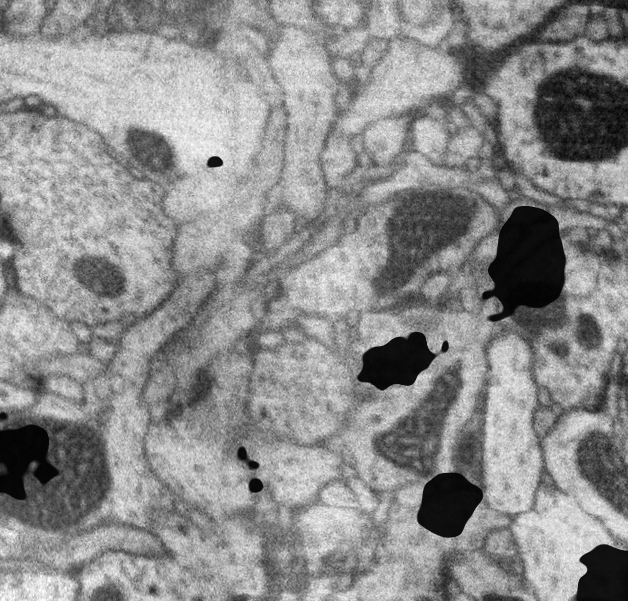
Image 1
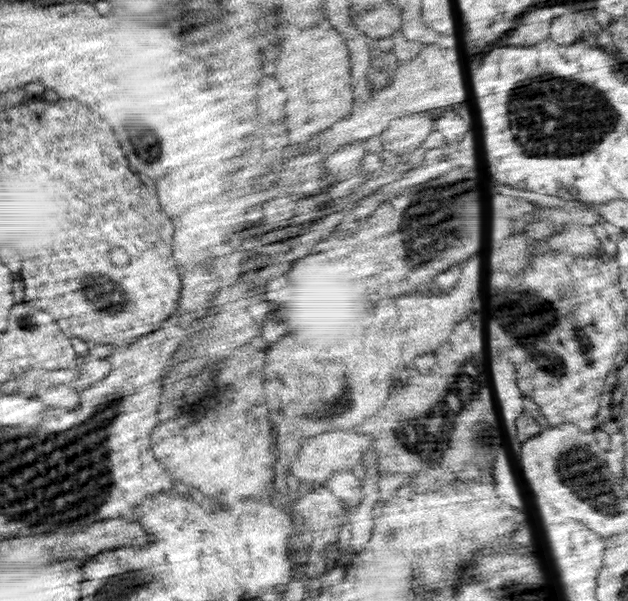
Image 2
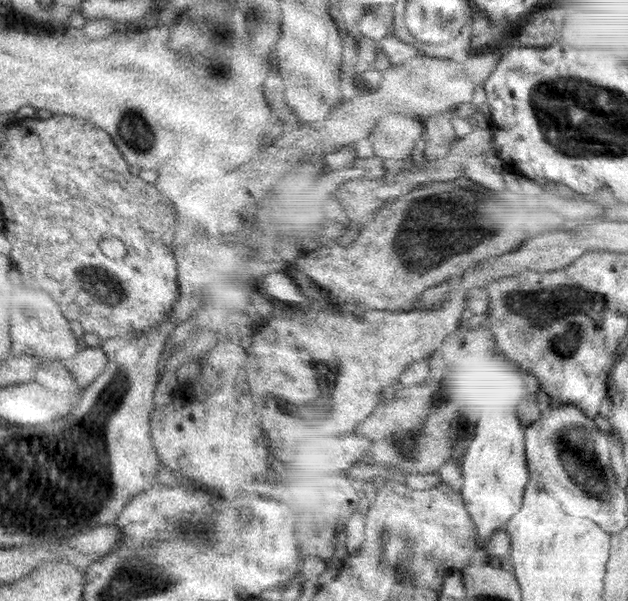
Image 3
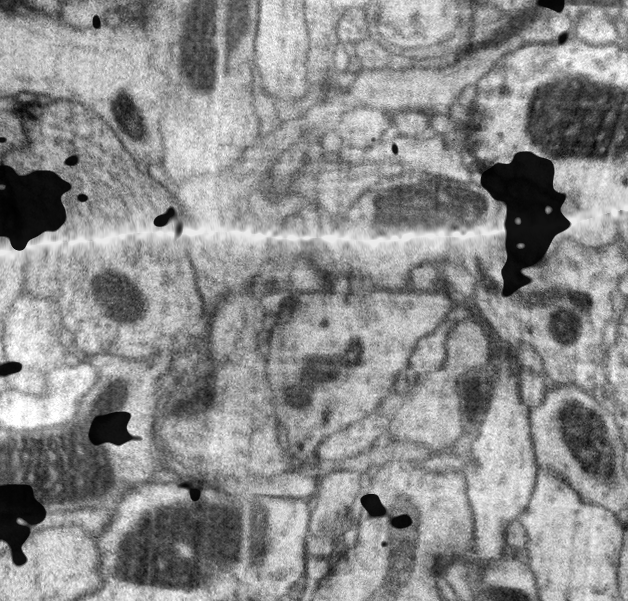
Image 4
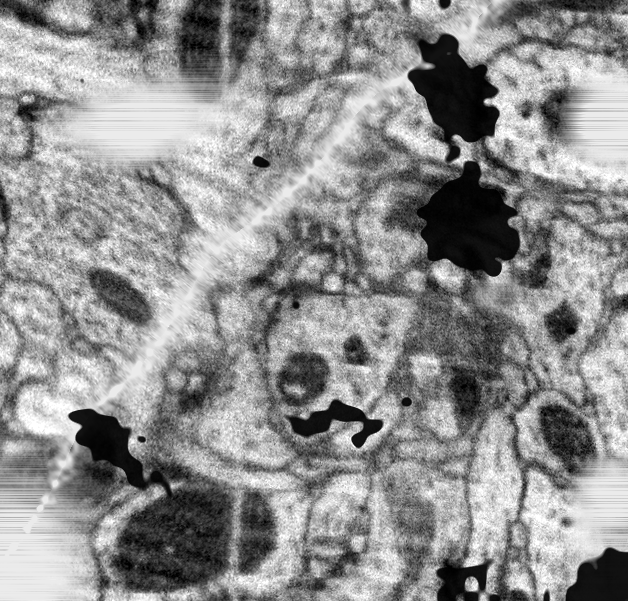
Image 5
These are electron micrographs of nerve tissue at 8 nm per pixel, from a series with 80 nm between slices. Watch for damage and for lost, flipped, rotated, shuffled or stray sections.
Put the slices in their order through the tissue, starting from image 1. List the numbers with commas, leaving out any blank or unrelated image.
1, 2, 3, 4, 5

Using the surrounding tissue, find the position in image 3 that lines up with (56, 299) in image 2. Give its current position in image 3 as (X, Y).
(53, 287)

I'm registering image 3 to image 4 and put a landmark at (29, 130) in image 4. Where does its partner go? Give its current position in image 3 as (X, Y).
(28, 140)

